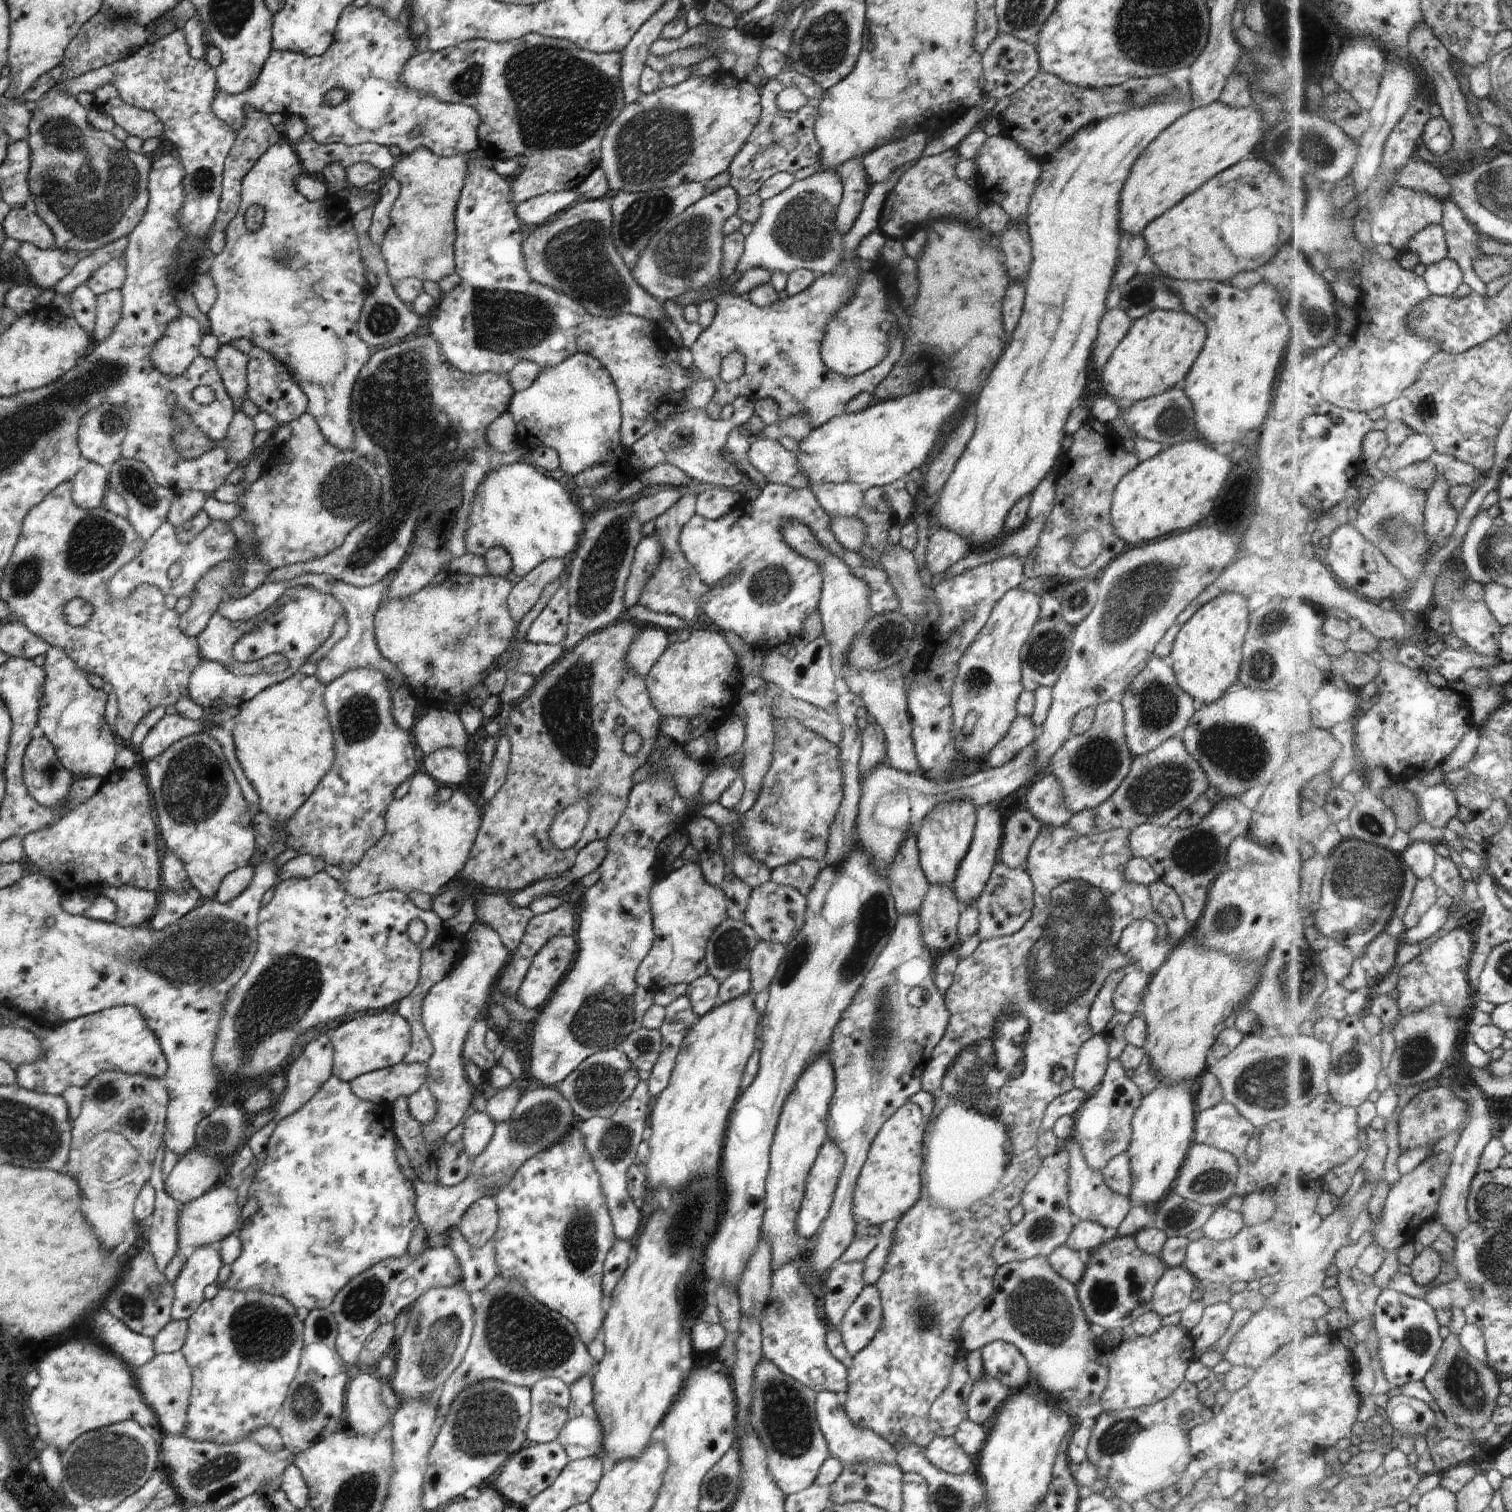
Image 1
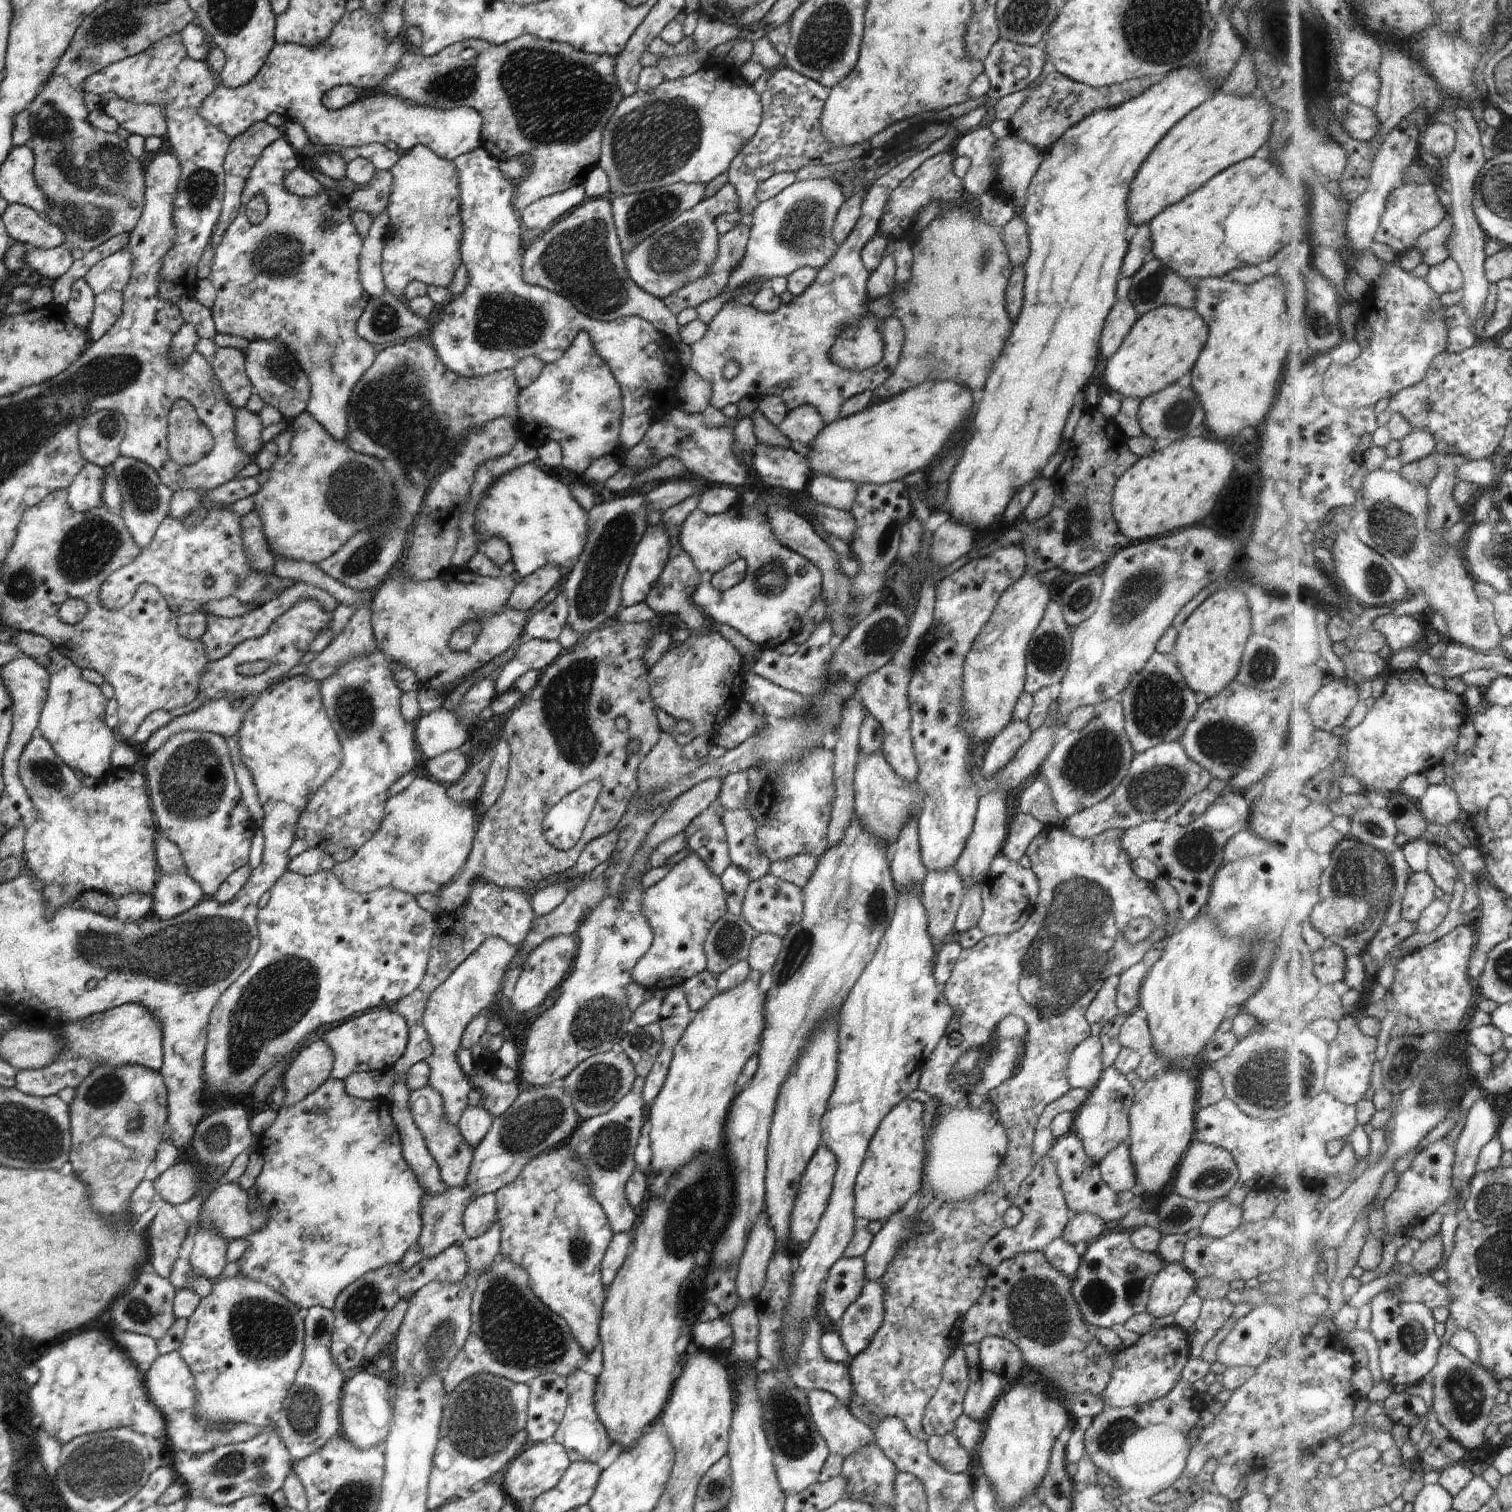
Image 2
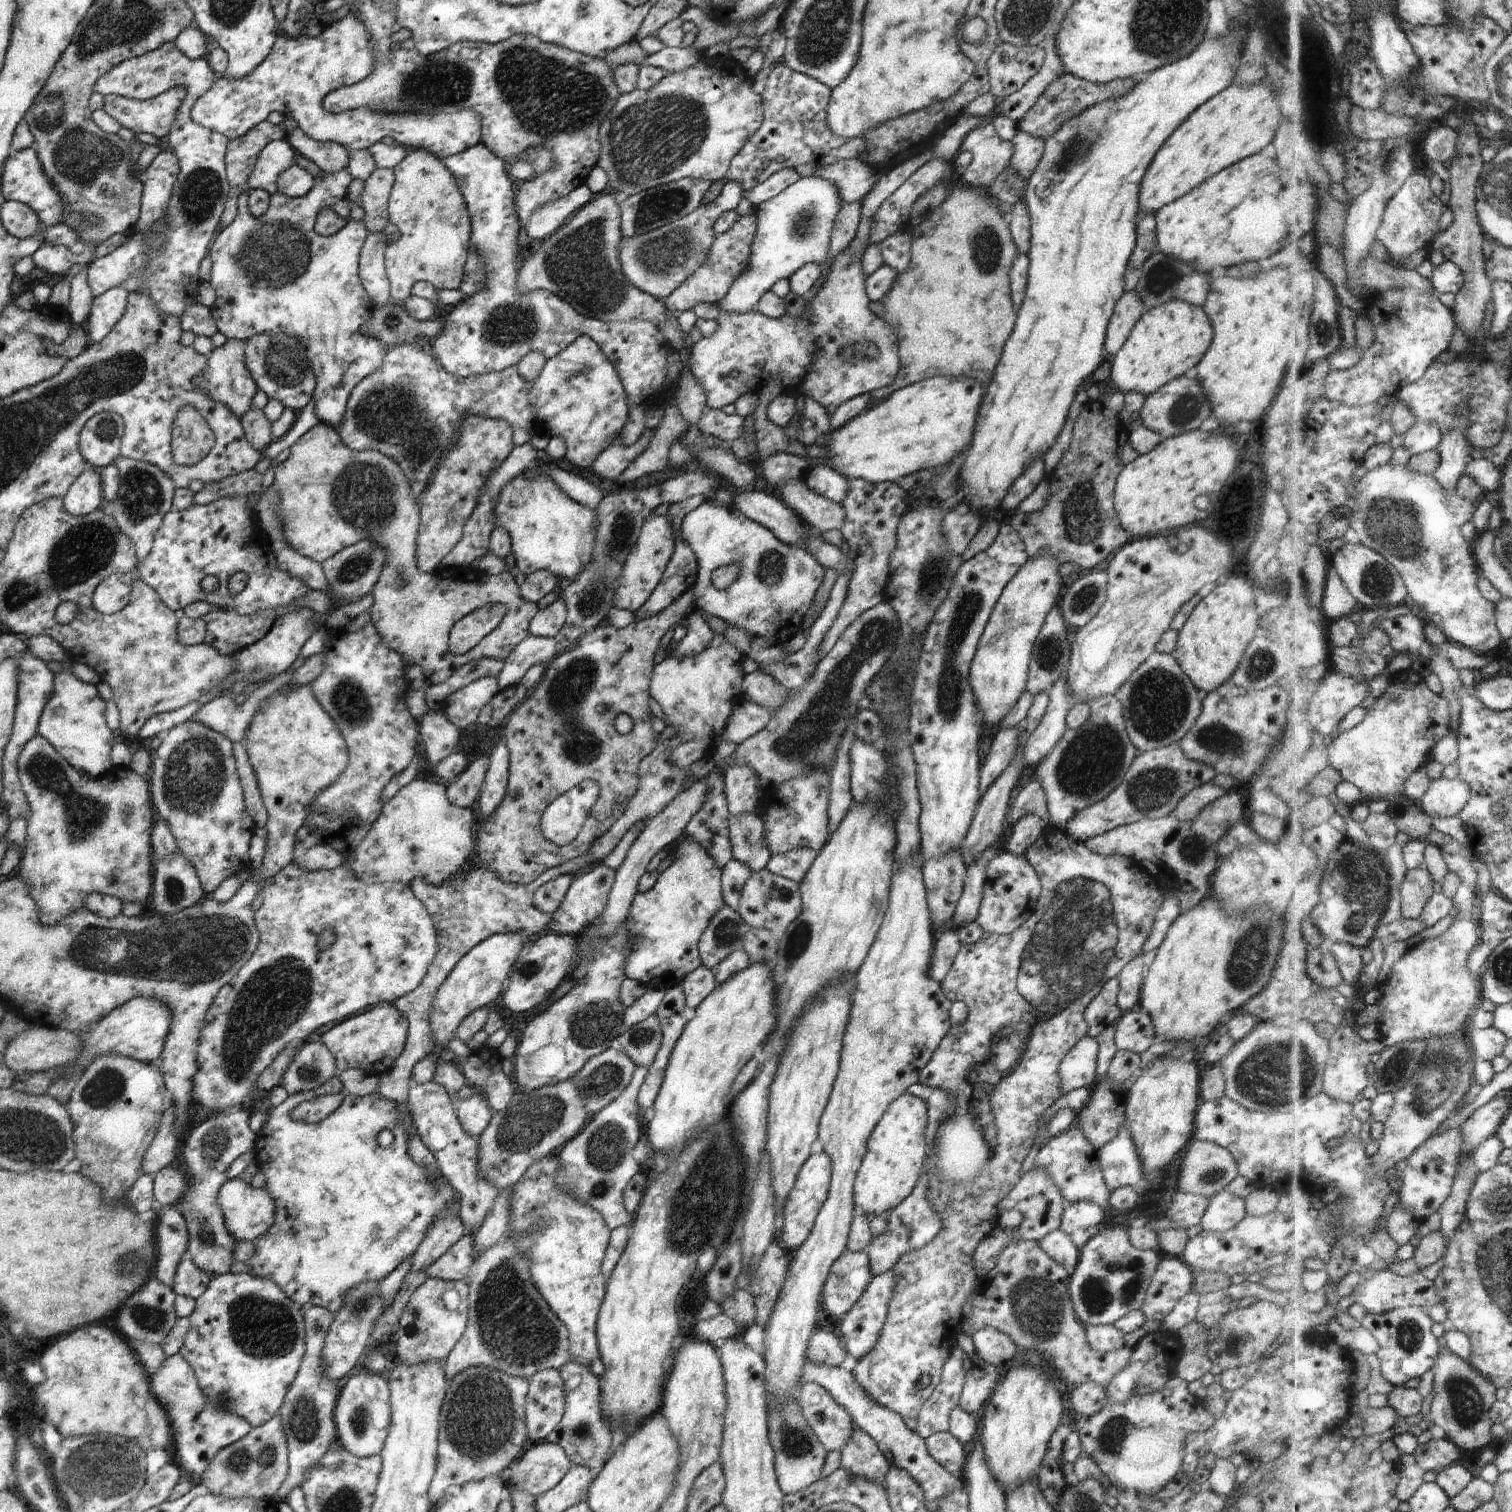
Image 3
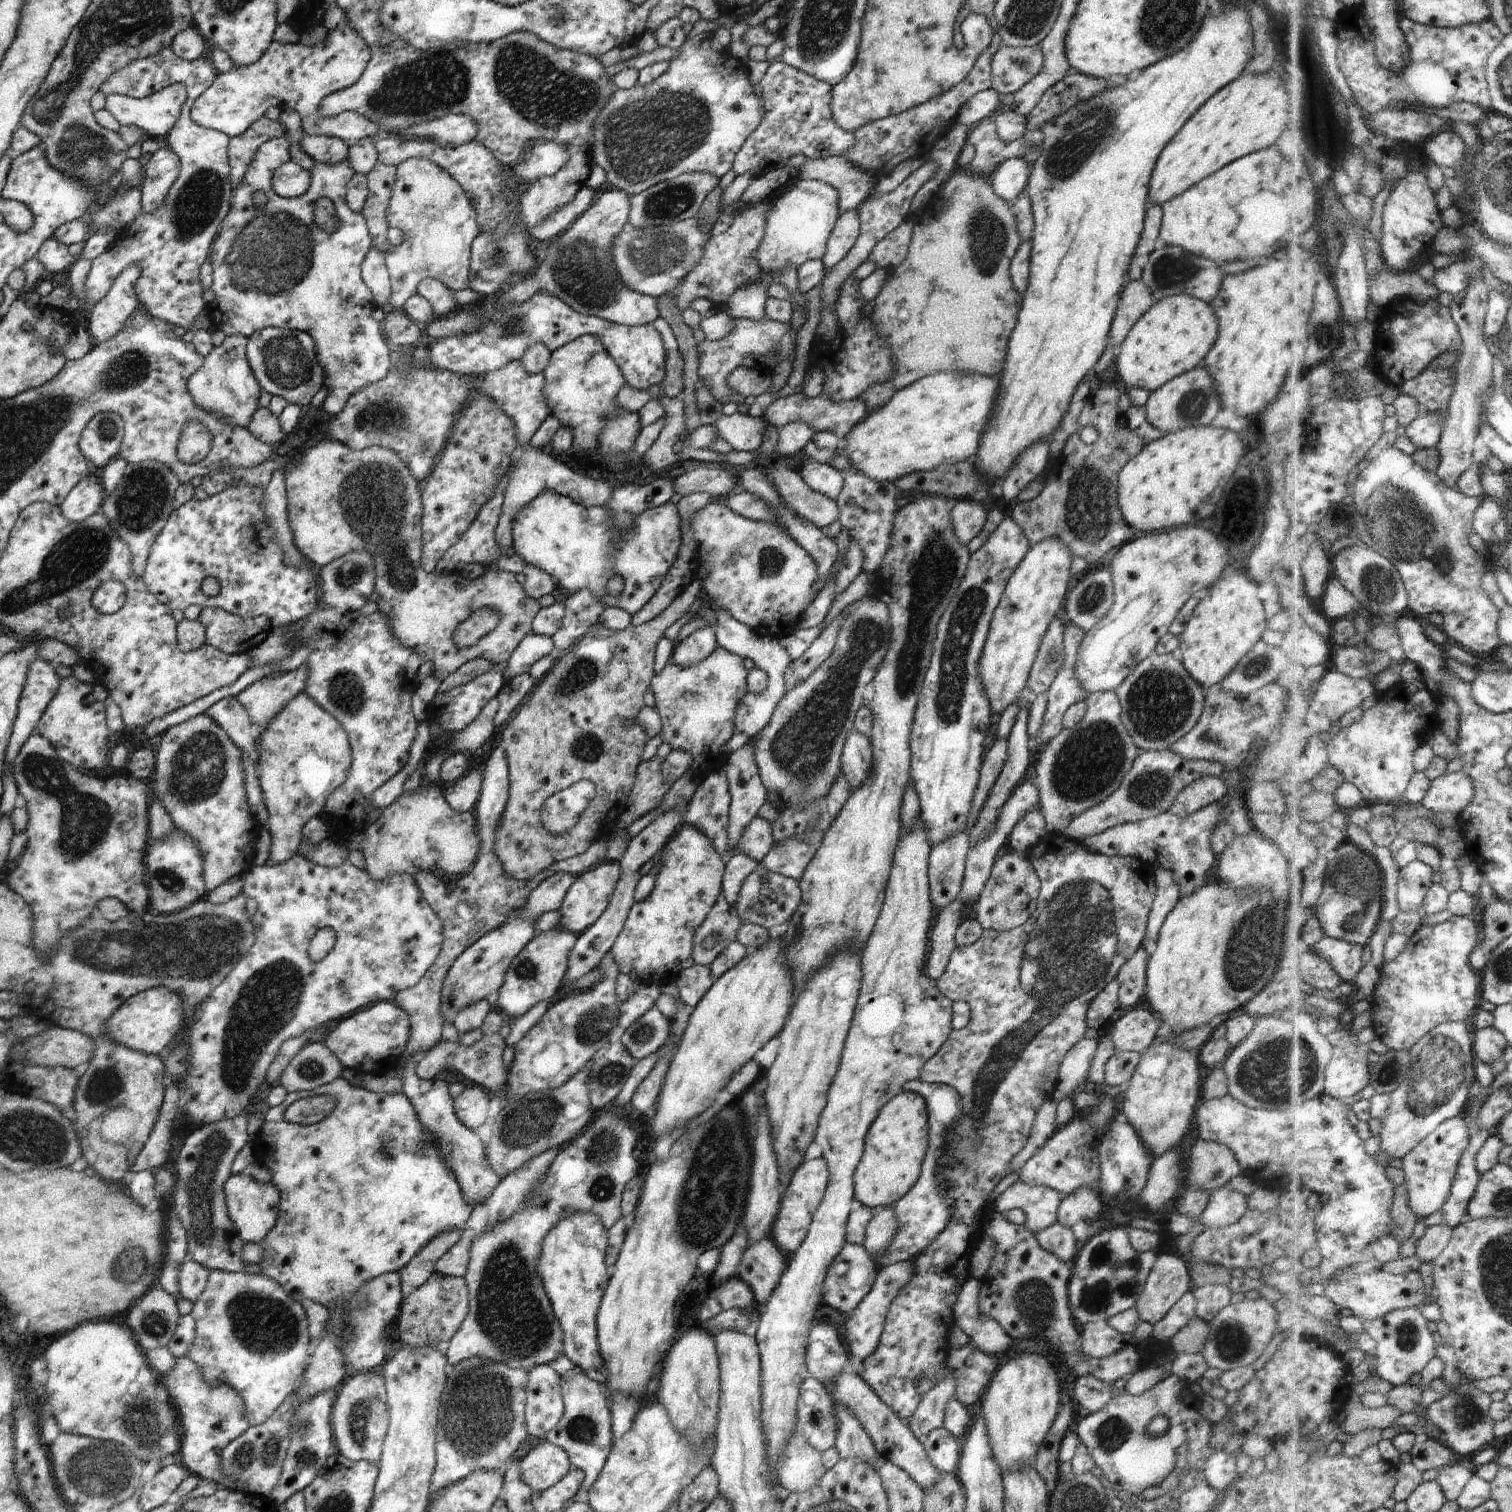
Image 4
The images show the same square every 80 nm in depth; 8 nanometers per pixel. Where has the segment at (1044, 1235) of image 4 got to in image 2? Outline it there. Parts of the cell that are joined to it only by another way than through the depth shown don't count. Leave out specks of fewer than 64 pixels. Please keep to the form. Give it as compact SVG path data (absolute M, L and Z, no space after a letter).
M1058 1237L1042 1251L1048 1262L1059 1272L1065 1274L1070 1280L1076 1280L1081 1263L1081 1257L1076 1253L1073 1244Z

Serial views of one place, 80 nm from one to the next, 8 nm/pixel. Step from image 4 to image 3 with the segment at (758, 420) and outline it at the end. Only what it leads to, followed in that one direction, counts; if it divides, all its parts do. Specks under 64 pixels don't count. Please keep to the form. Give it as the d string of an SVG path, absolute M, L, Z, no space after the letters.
M710 409L701 414L696 426L704 436L715 436L731 444L743 431L744 419L736 414L727 415L722 409Z

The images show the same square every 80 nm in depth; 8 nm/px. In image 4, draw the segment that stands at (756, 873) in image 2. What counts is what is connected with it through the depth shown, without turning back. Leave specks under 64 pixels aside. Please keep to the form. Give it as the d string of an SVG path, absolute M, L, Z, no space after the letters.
M754 817L743 830L741 839L735 844L735 852L748 855L759 865L775 844L771 824L762 817Z

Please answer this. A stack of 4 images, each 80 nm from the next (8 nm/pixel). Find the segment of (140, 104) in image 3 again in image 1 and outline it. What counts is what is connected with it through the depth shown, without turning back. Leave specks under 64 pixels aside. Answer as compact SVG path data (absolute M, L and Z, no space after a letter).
M112 82L110 85L99 86L94 95L97 106L109 114L115 124L123 128L128 136L138 136L144 141L154 136L162 136L163 124L156 114L124 102Z

